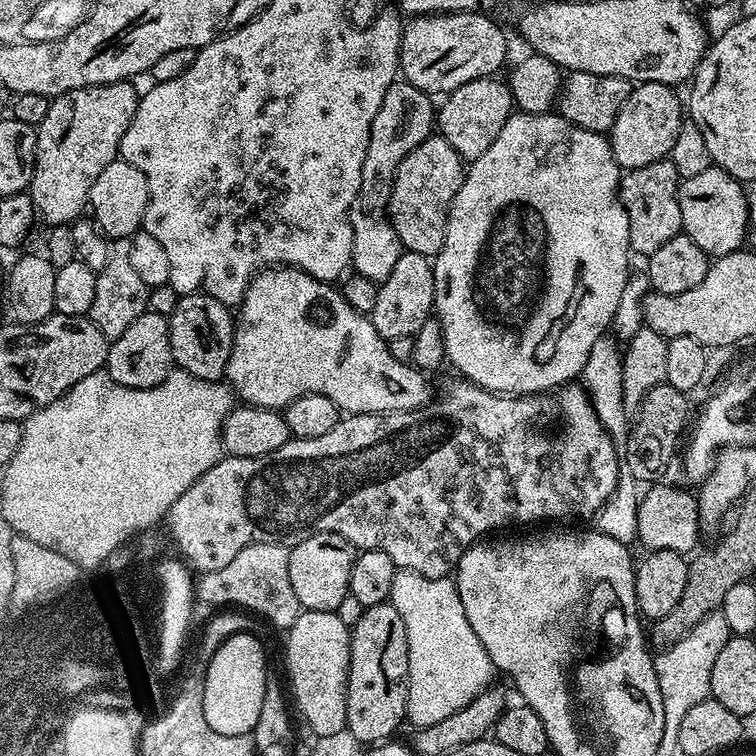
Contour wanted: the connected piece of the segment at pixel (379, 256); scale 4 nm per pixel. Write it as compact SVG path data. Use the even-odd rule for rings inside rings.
M397 78L386 90L378 114L370 126L370 142L366 146L366 162L362 162L362 186L352 203L348 221L352 227L352 263L355 275L377 282L390 278L390 270L405 252L398 234L388 217L390 190L402 158L410 154L423 140L433 135L438 124L438 112L432 108L433 97L418 90L409 80Z

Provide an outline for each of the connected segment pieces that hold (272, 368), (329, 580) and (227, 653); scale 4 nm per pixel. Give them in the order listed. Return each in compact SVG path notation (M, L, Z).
M277 266L257 272L256 277L248 284L246 294L240 299L238 311L234 316L232 349L228 359L226 383L243 403L253 404L256 408L283 410L290 402L294 402L306 394L322 394L326 398L330 398L330 402L334 402L334 406L338 406L341 413L359 414L361 412L409 412L415 408L424 408L434 399L434 391L432 392L431 386L428 385L429 377L411 363L394 358L394 354L390 354L388 349L388 341L380 337L378 330L372 325L371 319L365 313L354 310L350 306L350 302L346 302L346 298L340 293L339 287L323 280L316 280L310 274L303 272L301 268Z
M319 532L291 545L288 554L290 586L294 586L294 598L298 598L301 609L309 612L334 612L342 598L349 596L350 570L357 555L357 549L353 548L350 541L329 532Z
M247 631L226 638L226 642L222 642L222 646L218 646L216 653L207 661L208 668L203 669L202 710L206 722L210 722L210 730L218 734L246 736L256 728L270 677L264 648L259 638L252 635L251 631Z

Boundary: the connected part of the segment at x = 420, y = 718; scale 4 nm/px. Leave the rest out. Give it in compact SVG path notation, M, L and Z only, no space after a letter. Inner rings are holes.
M397 571L390 603L398 614L402 614L402 622L406 626L406 642L408 643L408 710L409 721L413 720L417 729L433 726L442 718L450 717L455 711L462 710L470 701L493 683L494 669L490 662L490 654L486 654L486 646L474 634L470 622L466 622L466 610L462 610L462 598L458 598L455 579L426 578L417 572Z

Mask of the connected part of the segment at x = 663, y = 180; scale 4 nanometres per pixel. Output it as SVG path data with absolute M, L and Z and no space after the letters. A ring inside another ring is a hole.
M671 159L650 162L650 166L627 169L620 177L620 204L626 210L630 222L629 249L641 252L644 258L651 256L658 246L670 242L670 238L681 235L682 210L678 206L678 194L682 181L678 170L674 170Z

